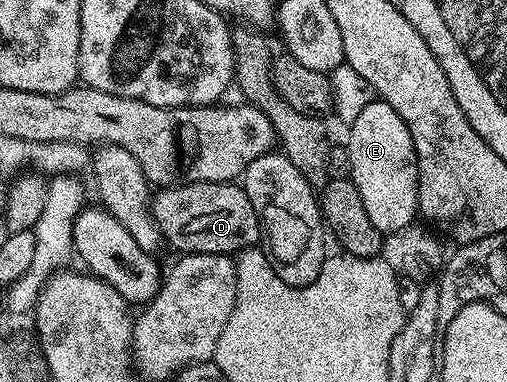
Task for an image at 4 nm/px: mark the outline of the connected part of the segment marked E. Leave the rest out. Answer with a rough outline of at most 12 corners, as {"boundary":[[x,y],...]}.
{"boundary":[[374,99],[348,126],[349,177],[383,235],[414,224],[417,152]]}

